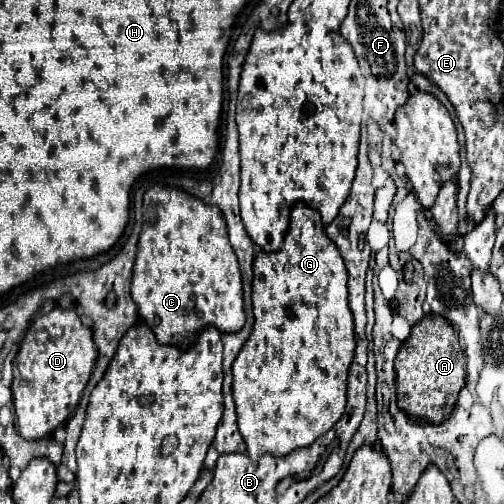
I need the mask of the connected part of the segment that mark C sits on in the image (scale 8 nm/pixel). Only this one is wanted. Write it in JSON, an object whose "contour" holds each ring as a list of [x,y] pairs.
{"contour":[[[155,185],[143,197],[143,219],[145,221],[133,267],[131,297],[141,319],[149,325],[149,329],[153,329],[157,341],[187,349],[187,345],[197,341],[197,333],[209,325],[221,333],[241,331],[245,325],[241,273],[233,247],[227,239],[227,225],[221,217],[221,211],[215,205],[205,205],[199,197],[193,197],[183,189]]]}

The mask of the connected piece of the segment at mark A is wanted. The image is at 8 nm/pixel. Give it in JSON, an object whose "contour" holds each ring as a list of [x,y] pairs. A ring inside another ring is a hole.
{"contour":[[[435,313],[425,315],[413,325],[409,339],[401,345],[395,359],[397,405],[409,417],[429,423],[443,423],[457,405],[457,395],[465,385],[465,355],[451,323]]]}

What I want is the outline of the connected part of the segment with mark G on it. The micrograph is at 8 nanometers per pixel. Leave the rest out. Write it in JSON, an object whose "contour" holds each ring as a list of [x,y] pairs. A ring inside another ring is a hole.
{"contour":[[[295,205],[285,247],[277,253],[261,251],[255,257],[253,273],[255,325],[233,363],[237,423],[251,459],[265,453],[283,457],[295,449],[313,445],[345,413],[347,373],[355,357],[355,325],[347,303],[347,269],[339,249],[325,235],[321,215],[307,205]]]}

